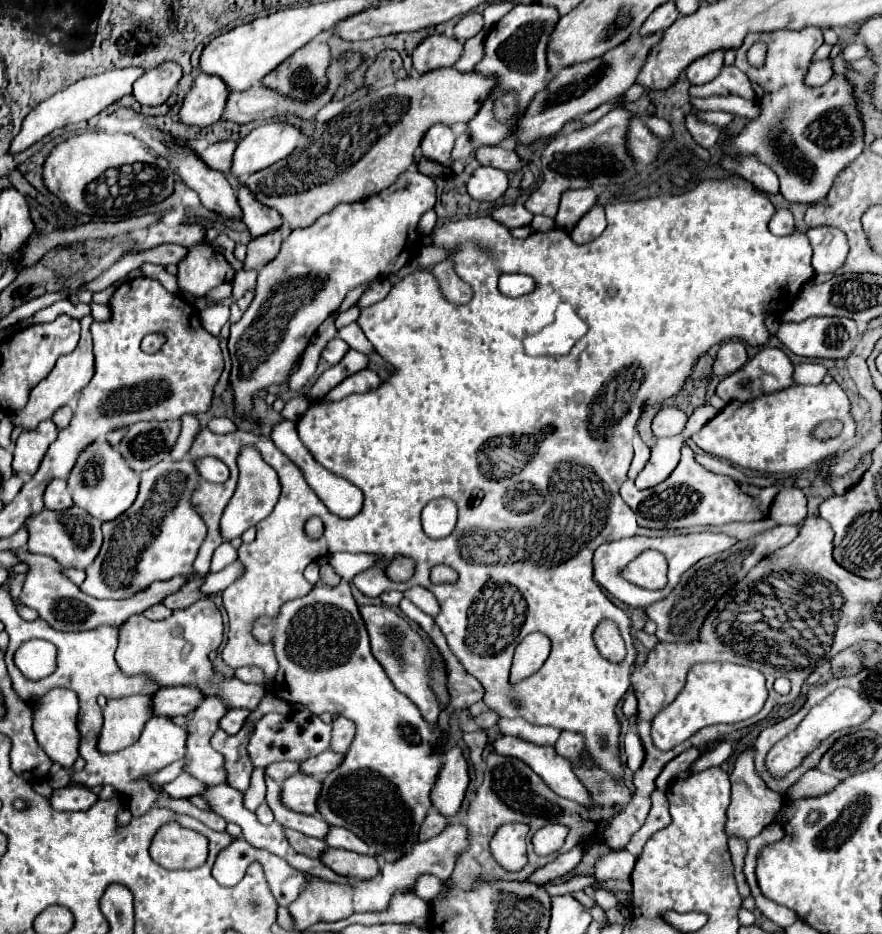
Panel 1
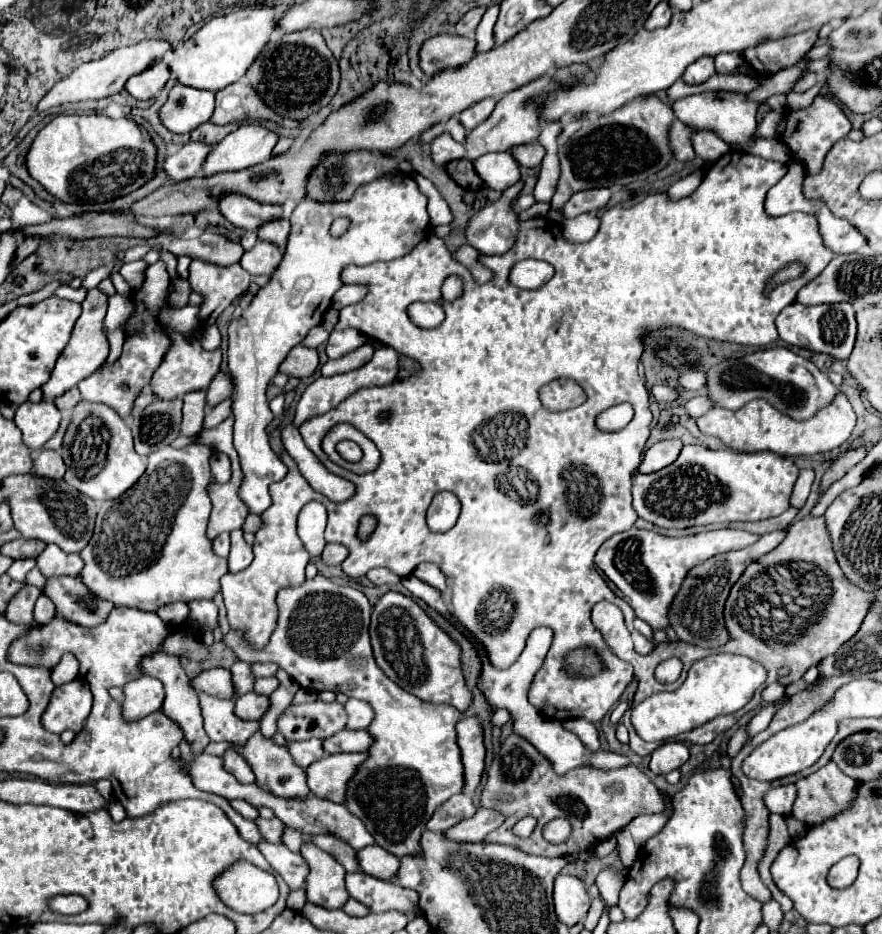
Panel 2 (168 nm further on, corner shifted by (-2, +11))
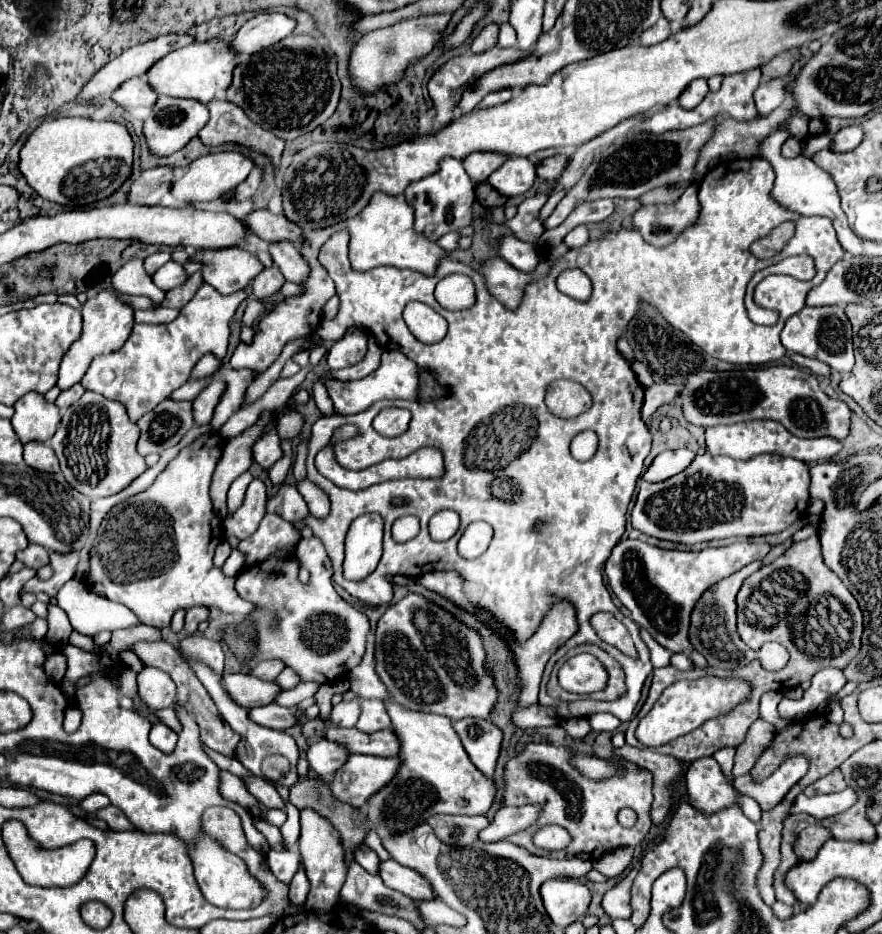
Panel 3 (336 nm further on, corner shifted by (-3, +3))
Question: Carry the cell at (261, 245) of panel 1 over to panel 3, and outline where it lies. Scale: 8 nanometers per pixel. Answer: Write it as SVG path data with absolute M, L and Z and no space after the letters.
M273 264L271 268L265 268L265 270L253 280L253 284L251 284L253 298L265 300L265 298L277 294L283 284L285 284L285 278L283 278L283 274L279 272L279 268Z

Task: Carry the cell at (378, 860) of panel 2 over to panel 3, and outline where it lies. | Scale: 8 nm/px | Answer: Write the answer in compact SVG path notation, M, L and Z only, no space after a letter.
M387 860L387 862L381 862L381 868L379 868L379 876L383 878L383 882L413 898L413 900L433 900L437 898L429 880L425 876L421 876L419 872L407 868L407 866L399 866L395 860Z

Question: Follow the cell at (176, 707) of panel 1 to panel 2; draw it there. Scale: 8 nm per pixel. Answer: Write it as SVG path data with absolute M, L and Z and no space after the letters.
M212 668L200 672L196 678L190 680L194 692L206 692L218 698L234 698L234 688L230 682L232 674L226 668Z

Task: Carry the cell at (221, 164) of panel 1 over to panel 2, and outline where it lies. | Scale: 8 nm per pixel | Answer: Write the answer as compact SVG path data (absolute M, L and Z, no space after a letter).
M186 142L180 150L176 150L174 154L170 154L166 158L164 170L168 172L168 176L174 182L200 176L202 174L202 164L204 164L206 156L210 154L210 150L212 150L210 144Z

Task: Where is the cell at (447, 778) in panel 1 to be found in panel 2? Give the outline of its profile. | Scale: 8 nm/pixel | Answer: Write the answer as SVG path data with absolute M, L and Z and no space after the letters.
M476 716L462 718L456 724L458 746L462 750L462 766L464 766L464 794L474 794L480 784L480 776L484 770L484 742L482 742L482 726Z

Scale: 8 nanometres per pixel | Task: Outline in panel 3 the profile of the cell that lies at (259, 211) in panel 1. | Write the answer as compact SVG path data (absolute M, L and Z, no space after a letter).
M273 242L269 244L269 252L273 262L279 266L281 274L289 282L301 284L301 280L307 280L309 276L309 264L303 260L299 248L295 248L293 242Z

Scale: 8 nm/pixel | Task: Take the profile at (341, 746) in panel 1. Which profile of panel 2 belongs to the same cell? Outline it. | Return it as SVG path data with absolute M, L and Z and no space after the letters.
M350 698L344 708L346 708L346 712L348 712L346 728L354 728L354 730L364 730L364 728L368 728L368 724L370 724L370 720L372 720L372 716L374 716L374 712L372 712L372 708L370 708L368 702Z

